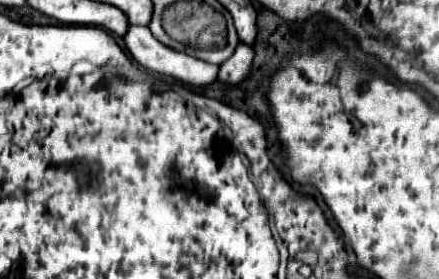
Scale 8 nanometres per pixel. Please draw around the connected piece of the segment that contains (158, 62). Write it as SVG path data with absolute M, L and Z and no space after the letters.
M129 26L123 40L125 40L129 54L147 70L153 70L153 72L159 72L159 74L165 74L165 76L173 76L181 82L191 84L191 86L205 86L205 84L211 84L217 78L219 66L213 66L209 62L201 62L199 58L189 58L187 54L181 54L177 50L169 50L169 46L165 46L165 44L157 42L157 38L153 38L153 34L147 26Z

